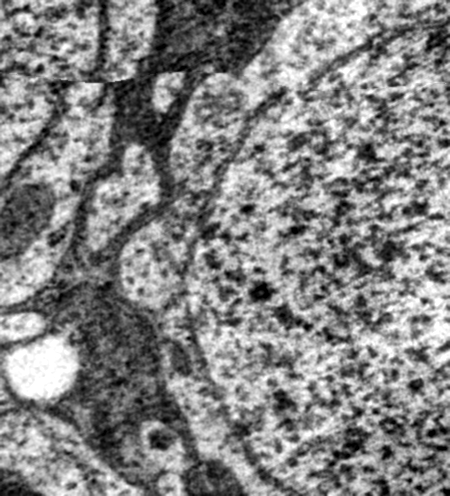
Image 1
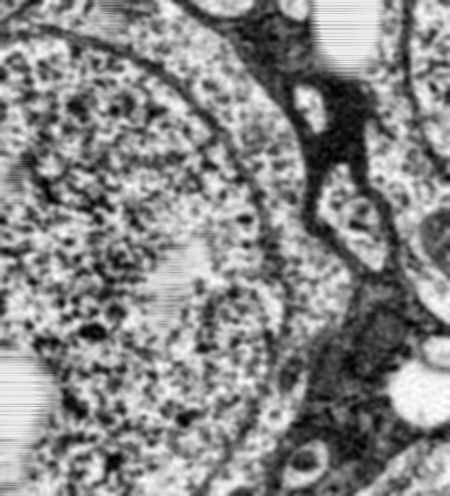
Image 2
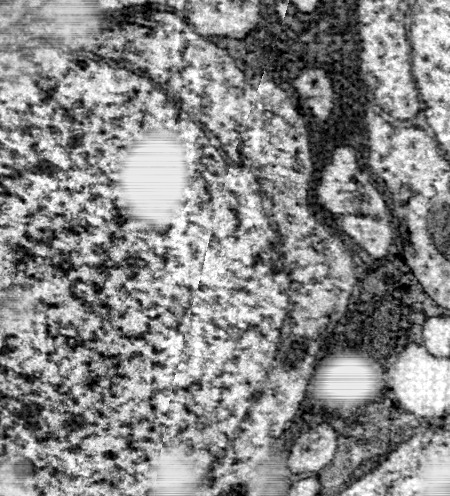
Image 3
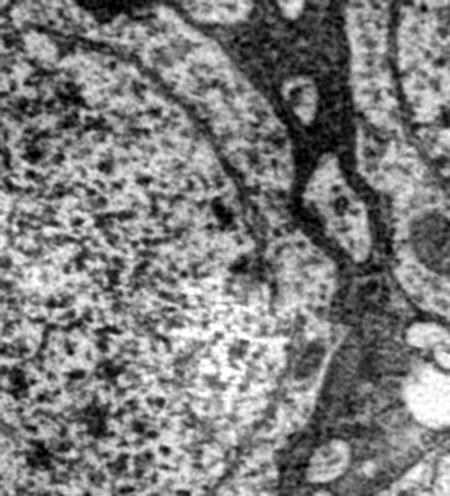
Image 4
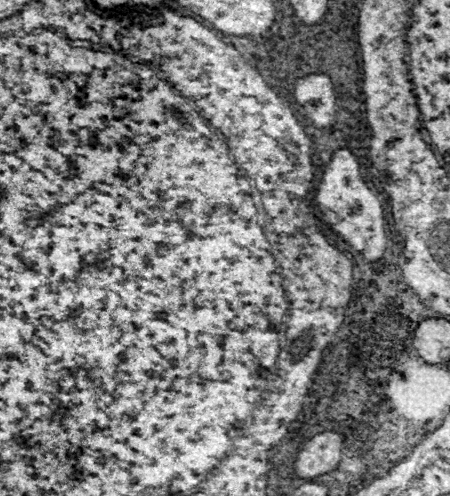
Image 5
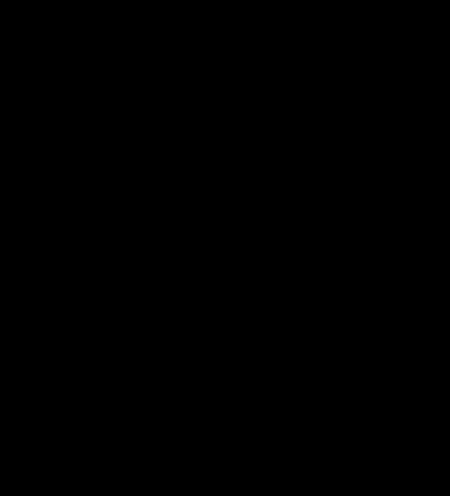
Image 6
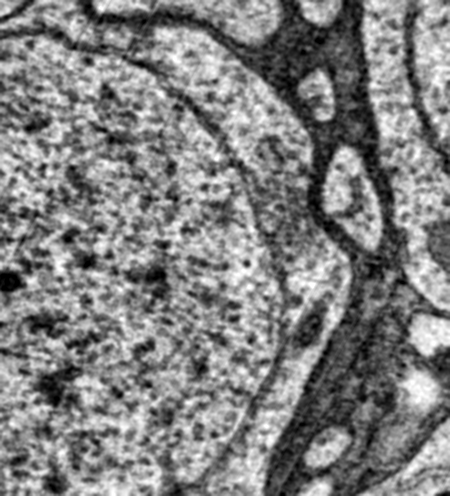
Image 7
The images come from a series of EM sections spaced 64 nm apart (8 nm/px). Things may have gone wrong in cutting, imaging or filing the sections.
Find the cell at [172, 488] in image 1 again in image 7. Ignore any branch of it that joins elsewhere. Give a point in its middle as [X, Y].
[313, 495]

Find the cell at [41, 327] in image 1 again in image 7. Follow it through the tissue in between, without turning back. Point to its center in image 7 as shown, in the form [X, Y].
[430, 335]

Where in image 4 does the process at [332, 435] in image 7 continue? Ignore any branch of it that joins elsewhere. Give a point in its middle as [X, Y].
[333, 459]

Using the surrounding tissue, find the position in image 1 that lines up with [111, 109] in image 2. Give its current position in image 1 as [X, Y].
[366, 94]

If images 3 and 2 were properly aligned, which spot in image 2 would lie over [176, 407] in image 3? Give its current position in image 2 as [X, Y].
[173, 419]

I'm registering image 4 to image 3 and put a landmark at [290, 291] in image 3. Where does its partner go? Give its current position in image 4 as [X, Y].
[273, 300]

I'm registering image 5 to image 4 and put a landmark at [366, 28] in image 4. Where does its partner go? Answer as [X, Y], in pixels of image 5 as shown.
[380, 31]

